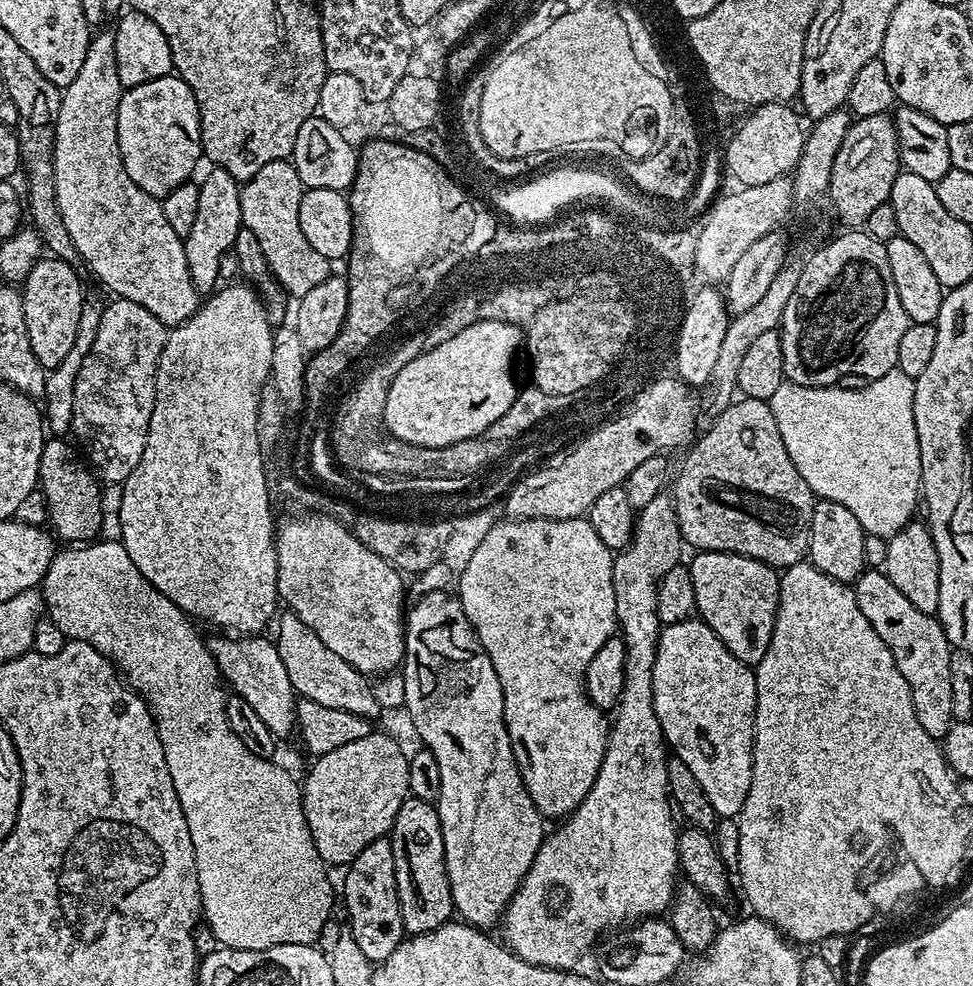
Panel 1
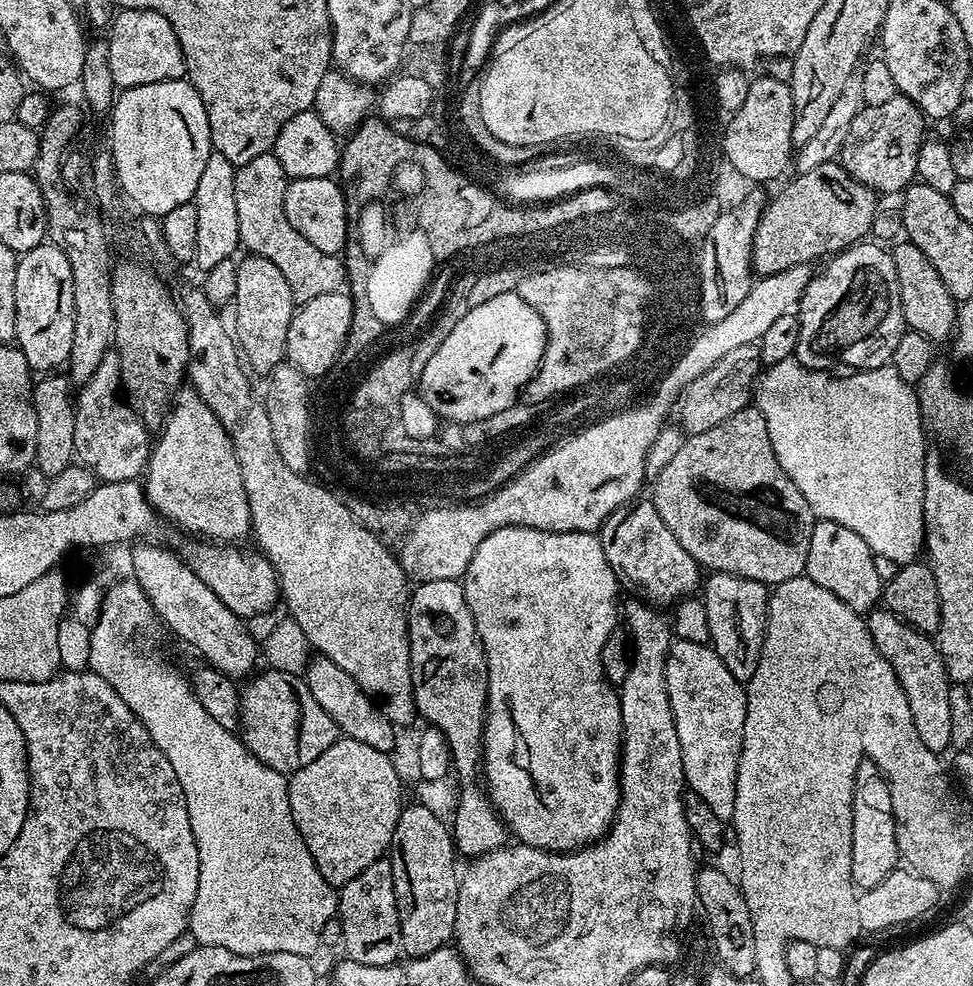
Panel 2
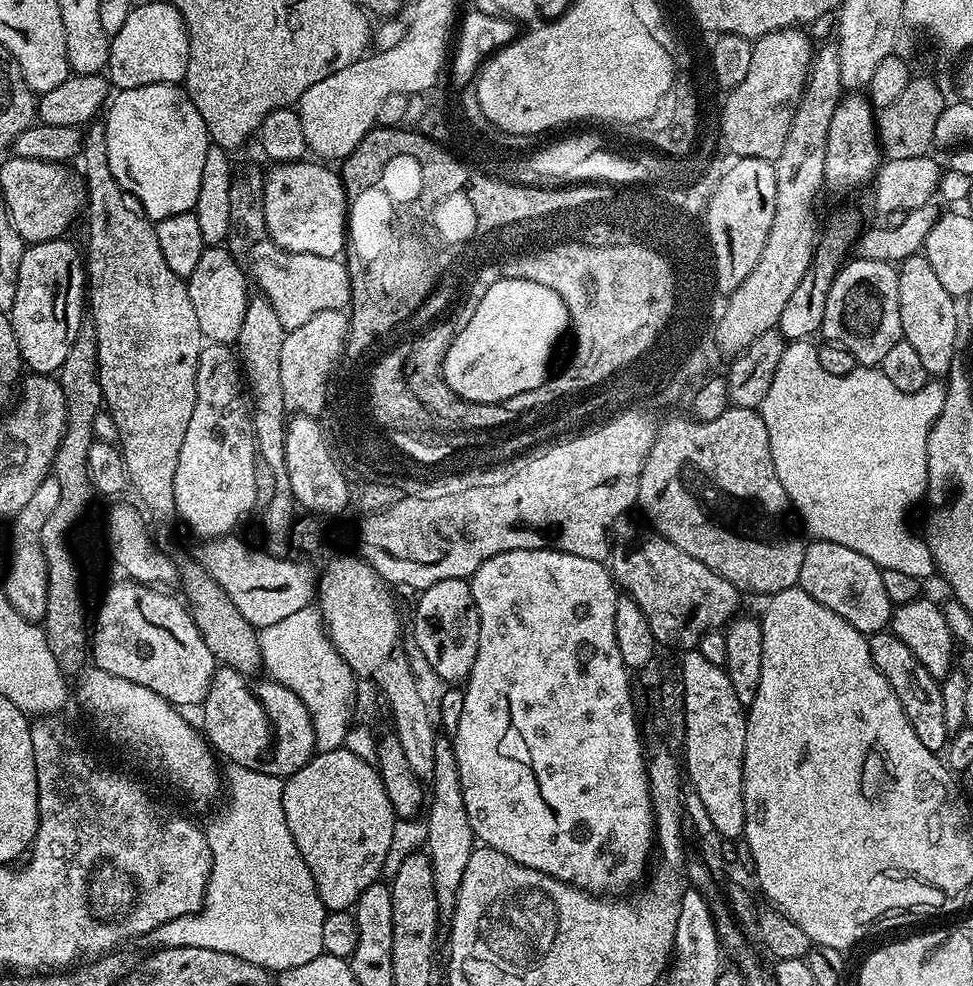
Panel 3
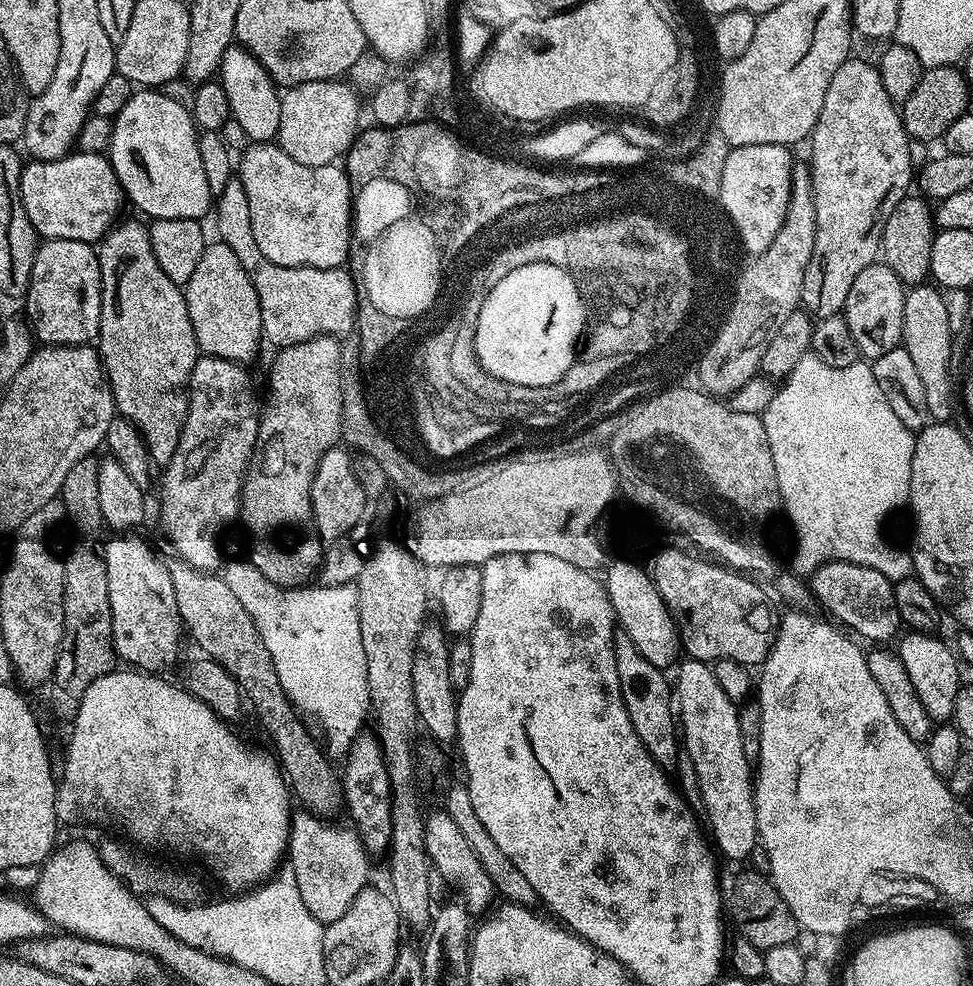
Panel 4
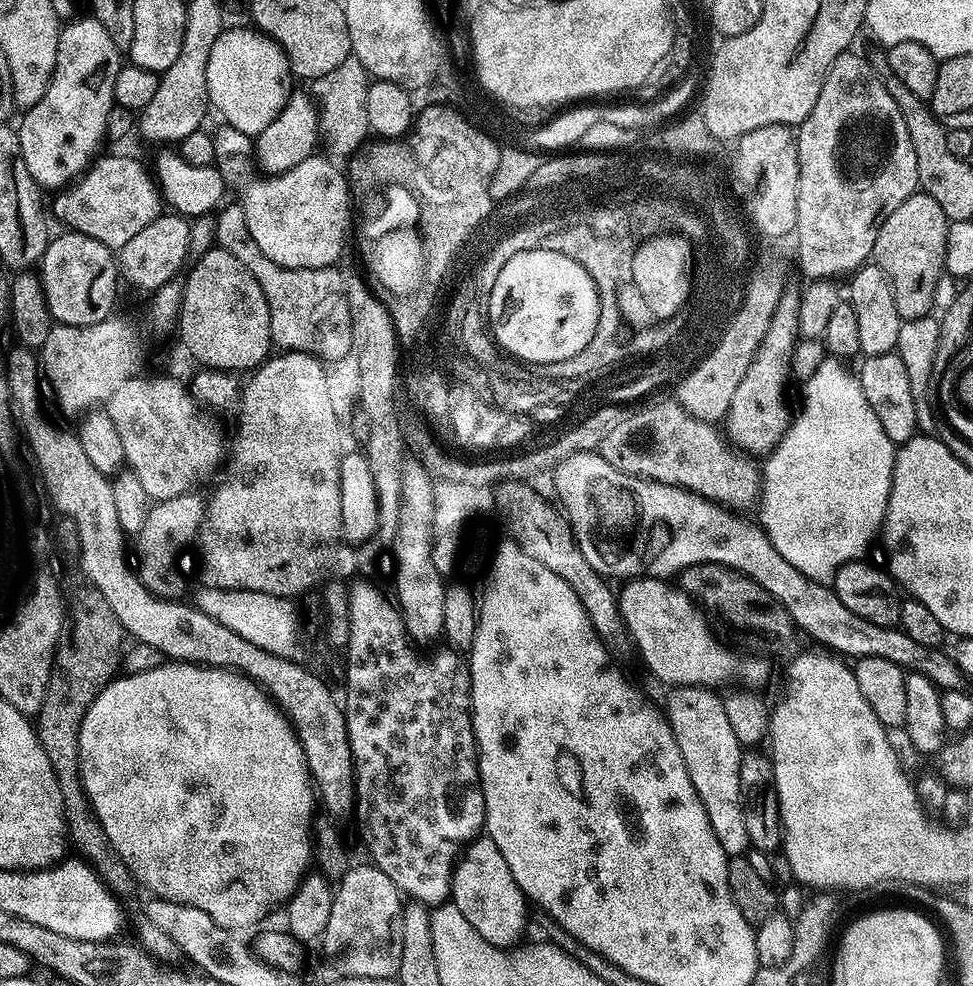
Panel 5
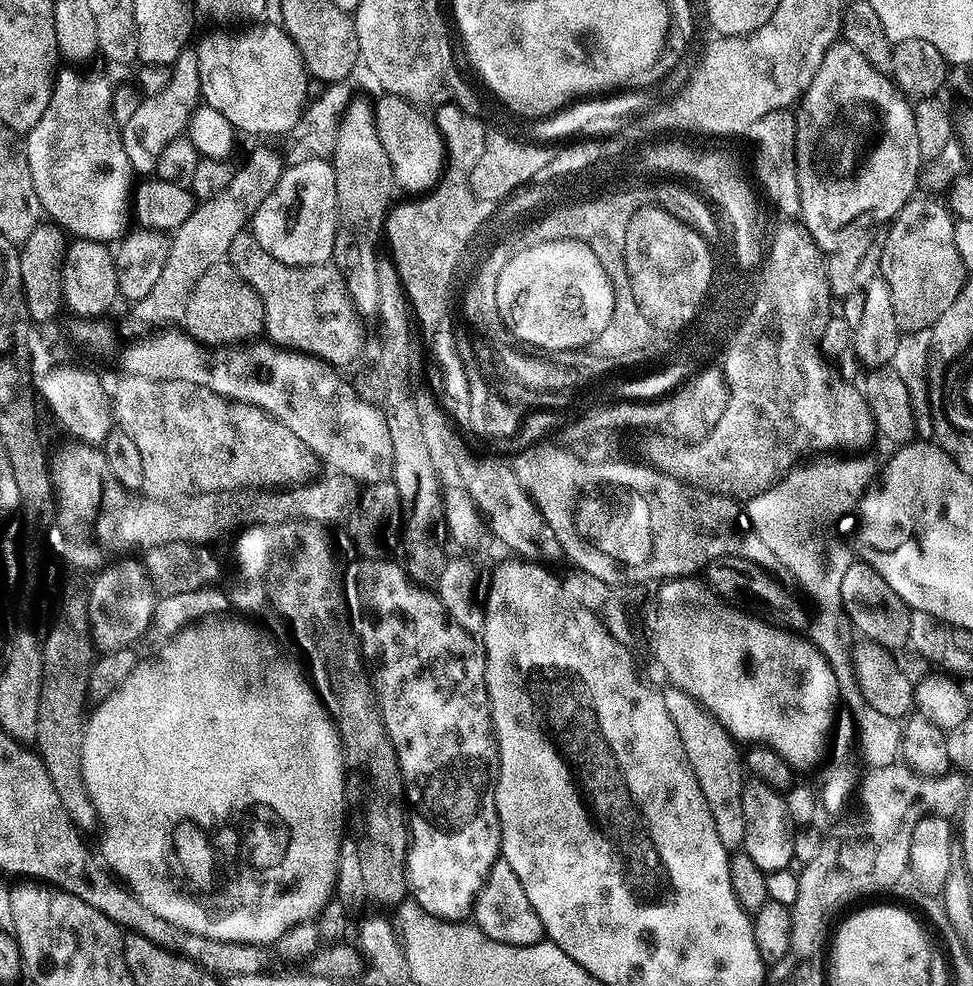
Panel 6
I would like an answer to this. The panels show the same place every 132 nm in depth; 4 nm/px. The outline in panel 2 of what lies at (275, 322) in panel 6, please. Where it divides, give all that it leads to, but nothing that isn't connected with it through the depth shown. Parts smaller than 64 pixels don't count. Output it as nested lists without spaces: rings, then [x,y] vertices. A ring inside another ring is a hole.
[[[273,151],[258,154],[251,162],[239,165],[234,178],[234,198],[238,209],[238,234],[245,253],[261,256],[274,262],[282,270],[287,285],[297,305],[310,302],[310,298],[318,298],[318,294],[330,294],[341,291],[346,284],[345,261],[339,255],[331,256],[318,246],[306,242],[294,226],[290,226],[290,218],[286,218],[284,199],[290,179],[282,170]]]

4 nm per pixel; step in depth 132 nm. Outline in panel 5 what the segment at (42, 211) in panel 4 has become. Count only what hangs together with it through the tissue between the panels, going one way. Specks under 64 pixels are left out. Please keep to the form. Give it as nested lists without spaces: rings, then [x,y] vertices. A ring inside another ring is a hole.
[[[103,156],[93,159],[79,179],[53,195],[57,196],[52,200],[52,208],[50,204],[50,212],[64,223],[65,229],[81,232],[102,242],[102,246],[118,250],[126,246],[126,242],[130,242],[130,238],[134,238],[134,234],[138,234],[142,226],[150,226],[150,222],[154,222],[154,218],[161,215],[162,197],[153,173],[144,169],[142,161],[135,160],[132,156]]]

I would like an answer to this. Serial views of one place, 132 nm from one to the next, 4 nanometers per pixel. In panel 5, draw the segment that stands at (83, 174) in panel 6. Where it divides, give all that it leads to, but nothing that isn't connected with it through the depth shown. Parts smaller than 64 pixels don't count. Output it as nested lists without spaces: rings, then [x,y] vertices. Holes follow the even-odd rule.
[[[91,14],[82,16],[67,21],[61,27],[58,58],[46,94],[42,94],[42,98],[38,98],[38,102],[34,102],[34,106],[23,113],[24,121],[18,124],[22,158],[26,158],[26,170],[30,170],[36,183],[44,190],[59,189],[60,180],[75,181],[101,151],[100,143],[103,145],[106,140],[106,118],[114,103],[114,78],[118,78],[118,70],[122,67],[122,50],[114,46],[114,41],[110,39],[110,34],[106,34],[102,22],[98,22]]]

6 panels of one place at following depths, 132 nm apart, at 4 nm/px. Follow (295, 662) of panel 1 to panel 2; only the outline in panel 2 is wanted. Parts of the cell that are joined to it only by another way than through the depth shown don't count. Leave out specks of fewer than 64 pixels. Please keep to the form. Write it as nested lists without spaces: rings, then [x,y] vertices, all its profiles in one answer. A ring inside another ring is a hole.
[[[317,655],[307,666],[306,679],[310,694],[314,694],[318,706],[322,706],[322,710],[326,710],[326,714],[334,718],[337,729],[345,737],[366,742],[366,746],[374,746],[374,750],[391,753],[398,731],[397,725],[386,718],[375,700],[364,693],[362,686],[358,686],[358,682],[354,682],[354,678],[350,678],[350,674],[346,674],[346,670],[338,666],[338,662],[330,662],[330,658]]]

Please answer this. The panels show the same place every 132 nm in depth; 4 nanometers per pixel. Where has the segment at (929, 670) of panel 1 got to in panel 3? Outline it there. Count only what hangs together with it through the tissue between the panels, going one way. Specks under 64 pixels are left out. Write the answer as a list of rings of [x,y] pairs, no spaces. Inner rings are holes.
[[[891,630],[876,632],[868,637],[868,645],[874,666],[878,666],[886,682],[890,682],[890,690],[898,694],[898,702],[902,702],[902,710],[906,710],[906,718],[910,718],[910,726],[914,726],[922,746],[931,752],[943,753],[948,747],[950,733],[945,723],[945,707],[942,706],[941,681],[928,674],[922,662],[914,658],[906,642],[902,642],[902,638],[895,636]]]

